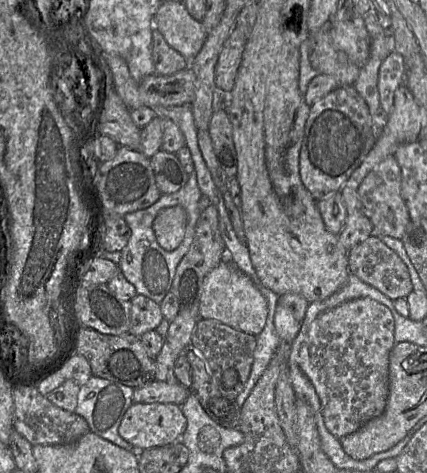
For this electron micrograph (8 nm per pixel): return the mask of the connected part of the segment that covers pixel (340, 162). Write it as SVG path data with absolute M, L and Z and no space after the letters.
M354 85L339 86L310 105L299 155L299 173L312 197L318 201L340 191L378 138L369 107Z

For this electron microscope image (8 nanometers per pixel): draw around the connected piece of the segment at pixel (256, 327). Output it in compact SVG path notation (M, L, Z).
M222 260L204 279L199 315L200 318L214 319L257 337L265 327L268 304L250 277L242 273L230 261Z

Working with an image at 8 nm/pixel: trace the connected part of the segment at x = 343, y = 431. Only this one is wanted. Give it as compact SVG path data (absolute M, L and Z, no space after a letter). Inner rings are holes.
M369 297L344 302L311 323L300 349L299 365L320 399L325 427L335 437L341 439L357 431L385 410L394 327L389 308Z

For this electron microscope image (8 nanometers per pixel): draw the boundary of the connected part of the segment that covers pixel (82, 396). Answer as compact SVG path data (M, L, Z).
M92 375L80 388L74 413L85 419L91 432L125 450L134 453L138 457L139 451L142 450L134 448L118 434L118 427L121 419L126 410L133 403L133 394L134 389L131 387Z

